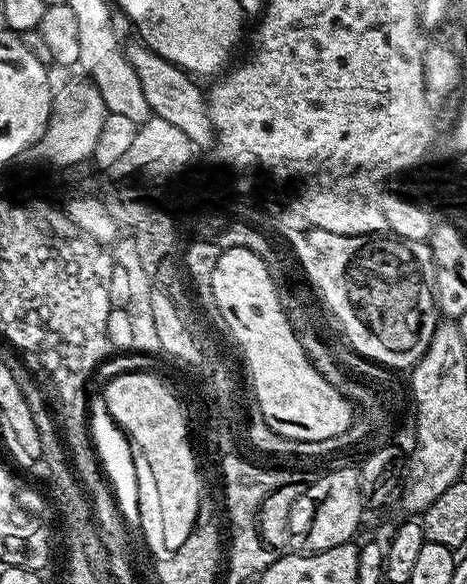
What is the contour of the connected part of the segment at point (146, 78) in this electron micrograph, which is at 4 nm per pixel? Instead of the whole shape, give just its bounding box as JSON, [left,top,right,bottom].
[125,39,215,149]

